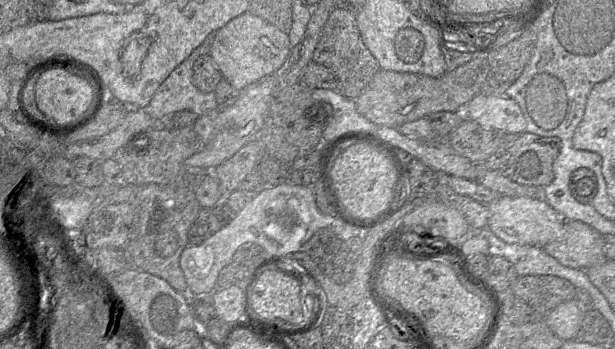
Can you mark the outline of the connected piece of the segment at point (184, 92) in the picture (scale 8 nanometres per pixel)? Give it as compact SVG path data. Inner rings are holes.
M211 33L157 88L151 101L143 109L155 121L183 110L198 114L216 112L218 104L215 93L201 92L193 82L194 63L200 56L209 54L215 34Z

